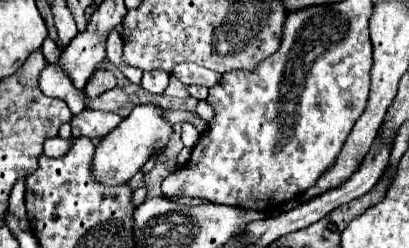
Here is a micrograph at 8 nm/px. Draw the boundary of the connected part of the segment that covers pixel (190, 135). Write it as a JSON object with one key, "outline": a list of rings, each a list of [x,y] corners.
{"outline":[[[184,123],[182,125],[182,143],[184,143],[184,147],[192,149],[198,139],[200,139],[200,133],[196,131],[196,127],[190,125],[190,123]]]}

